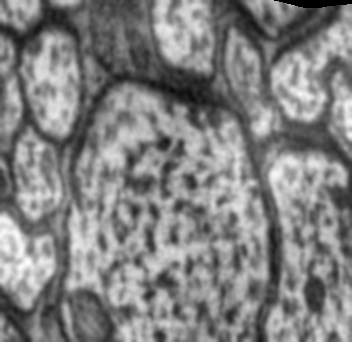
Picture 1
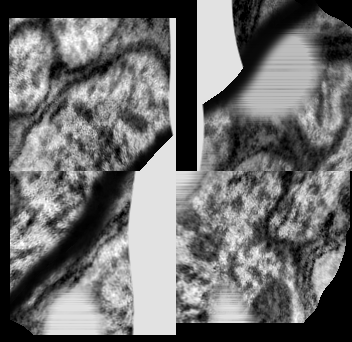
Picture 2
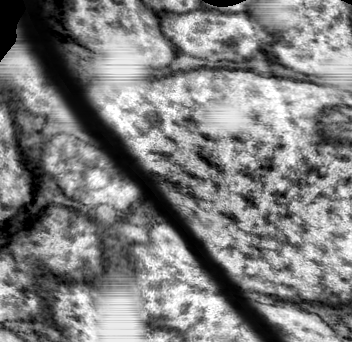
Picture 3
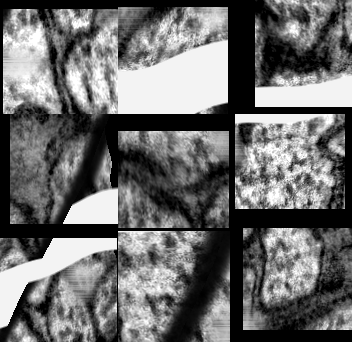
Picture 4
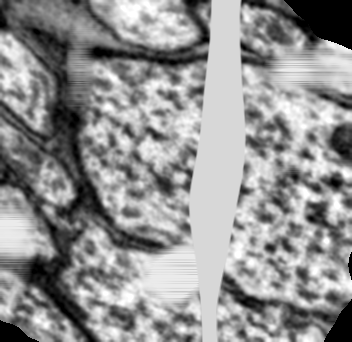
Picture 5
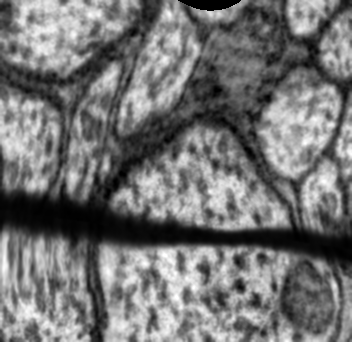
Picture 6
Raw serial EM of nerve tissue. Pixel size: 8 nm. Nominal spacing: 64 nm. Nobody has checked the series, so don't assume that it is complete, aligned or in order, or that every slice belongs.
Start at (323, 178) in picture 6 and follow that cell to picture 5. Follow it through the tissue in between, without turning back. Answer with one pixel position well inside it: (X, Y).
(271, 33)

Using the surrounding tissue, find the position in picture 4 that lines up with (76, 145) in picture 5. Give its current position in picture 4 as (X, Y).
(142, 30)

